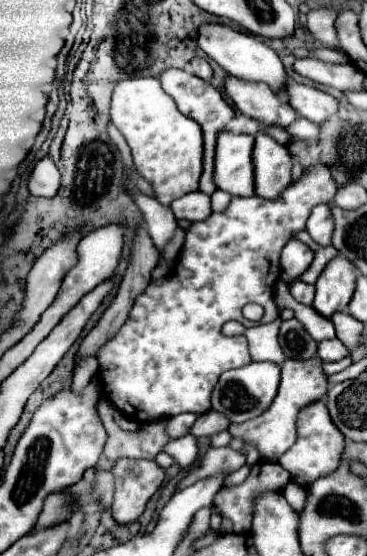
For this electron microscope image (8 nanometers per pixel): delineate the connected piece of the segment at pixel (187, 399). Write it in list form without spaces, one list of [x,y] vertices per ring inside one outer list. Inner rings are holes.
[[[318,158],[310,166],[310,172],[304,170],[302,176],[288,184],[276,200],[266,200],[262,196],[236,196],[230,200],[226,210],[212,212],[206,220],[190,222],[190,228],[186,228],[184,246],[178,254],[180,264],[168,276],[150,280],[146,292],[142,292],[138,300],[134,300],[134,308],[130,310],[126,324],[118,330],[118,336],[114,336],[114,340],[108,340],[98,350],[98,376],[110,402],[140,424],[170,418],[182,412],[208,412],[210,392],[214,390],[218,376],[226,370],[240,368],[250,362],[246,336],[224,336],[220,332],[224,322],[236,320],[244,326],[256,326],[274,322],[278,318],[272,298],[276,278],[280,276],[280,252],[296,232],[304,230],[310,208],[322,202],[332,202],[336,188],[338,184],[334,184],[334,178],[330,178],[328,164]],[[248,302],[256,302],[264,308],[262,320],[250,322],[242,316],[242,306],[246,306]]]

